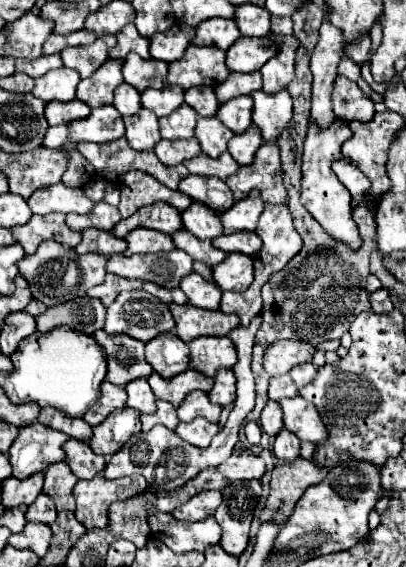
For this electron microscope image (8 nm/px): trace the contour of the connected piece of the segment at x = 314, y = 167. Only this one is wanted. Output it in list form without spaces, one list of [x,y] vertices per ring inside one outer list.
[[[339,120],[333,122],[327,130],[321,130],[319,126],[309,126],[305,148],[303,148],[303,164],[301,164],[301,202],[309,210],[309,214],[323,226],[323,230],[335,238],[337,242],[345,244],[353,252],[361,248],[361,236],[357,230],[357,224],[351,216],[351,194],[349,190],[339,182],[335,172],[331,170],[331,164],[335,158],[341,156],[341,144],[351,138],[349,126],[341,124]]]

